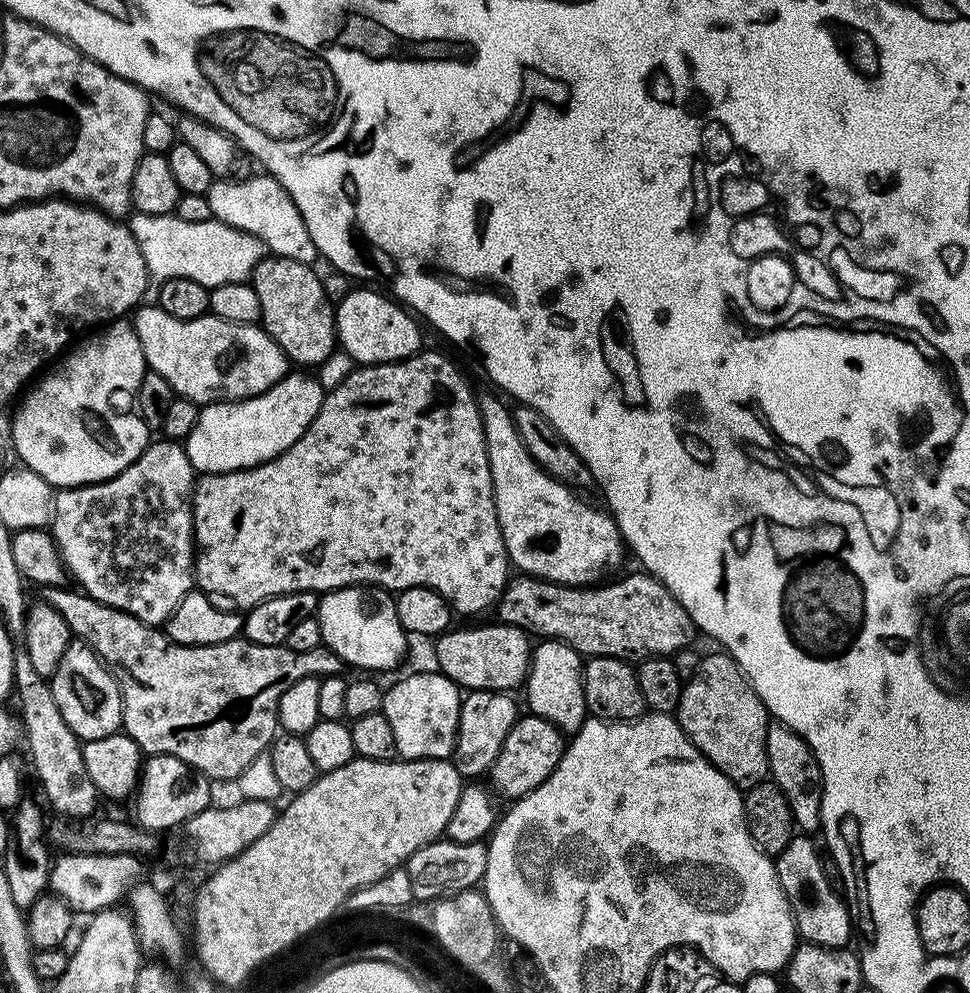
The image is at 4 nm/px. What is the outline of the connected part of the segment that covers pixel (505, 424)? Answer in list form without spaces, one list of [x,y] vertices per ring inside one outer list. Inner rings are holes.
[[[499,395],[479,397],[482,430],[486,438],[486,454],[490,462],[490,478],[494,490],[494,502],[498,522],[502,530],[504,545],[508,551],[509,561],[516,564],[526,576],[536,576],[539,580],[549,580],[555,584],[569,584],[575,588],[592,586],[597,583],[596,572],[604,576],[608,568],[616,568],[626,556],[626,545],[620,534],[611,512],[603,507],[595,508],[588,500],[583,500],[569,485],[555,480],[543,468],[534,462],[530,450],[522,442],[518,430],[514,426],[513,409],[503,404]]]

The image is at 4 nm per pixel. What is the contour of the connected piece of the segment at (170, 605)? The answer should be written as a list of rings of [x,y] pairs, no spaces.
[[[160,438],[157,444],[149,443],[130,467],[109,480],[59,489],[52,502],[50,531],[65,557],[76,556],[78,567],[92,568],[92,576],[86,577],[82,585],[83,591],[98,602],[129,612],[143,624],[167,625],[184,595],[194,588],[193,487],[194,469],[183,443]]]

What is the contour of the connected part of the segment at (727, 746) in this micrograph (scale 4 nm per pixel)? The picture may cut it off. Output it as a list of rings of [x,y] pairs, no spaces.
[[[716,650],[713,656],[705,655],[701,659],[698,670],[685,683],[674,715],[680,721],[682,730],[690,738],[690,742],[694,742],[697,750],[737,788],[747,790],[769,779],[766,754],[766,734],[770,723],[768,707],[758,698],[758,694],[752,689],[752,683],[731,656]]]

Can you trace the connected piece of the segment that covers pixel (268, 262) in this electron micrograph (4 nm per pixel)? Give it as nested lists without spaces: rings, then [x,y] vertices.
[[[268,254],[257,262],[250,277],[258,302],[262,302],[260,318],[264,331],[296,366],[319,366],[338,348],[336,310],[334,304],[327,300],[321,273],[316,273],[316,270],[311,264]]]

